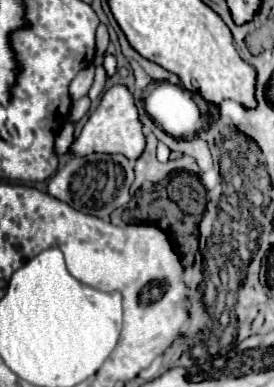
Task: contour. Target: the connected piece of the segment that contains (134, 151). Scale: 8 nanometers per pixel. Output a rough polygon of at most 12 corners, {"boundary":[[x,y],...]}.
{"boundary":[[124,84],[104,92],[72,154],[136,160],[146,138]]}

